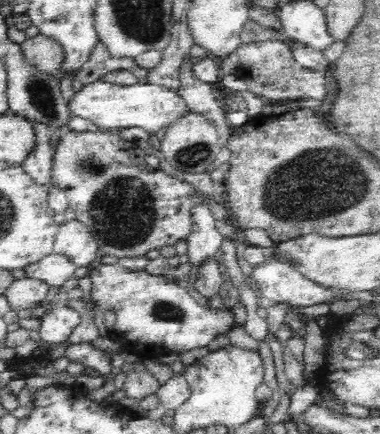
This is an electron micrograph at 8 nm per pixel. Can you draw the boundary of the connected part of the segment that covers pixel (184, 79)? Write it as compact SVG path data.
M185 54L178 69L180 86L177 92L184 98L184 102L190 110L201 112L202 115L213 120L213 124L220 131L222 147L226 147L233 130L230 129L230 124L222 109L224 102L217 96L215 87L202 82L194 75L192 68L194 68L194 62L190 60L190 54Z

